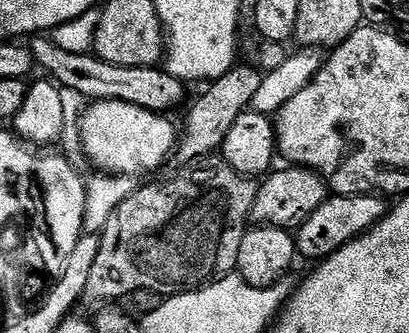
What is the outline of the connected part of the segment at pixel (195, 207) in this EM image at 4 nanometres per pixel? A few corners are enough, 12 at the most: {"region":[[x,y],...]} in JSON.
{"region":[[203,158],[137,187],[85,301],[236,272],[255,179]]}

